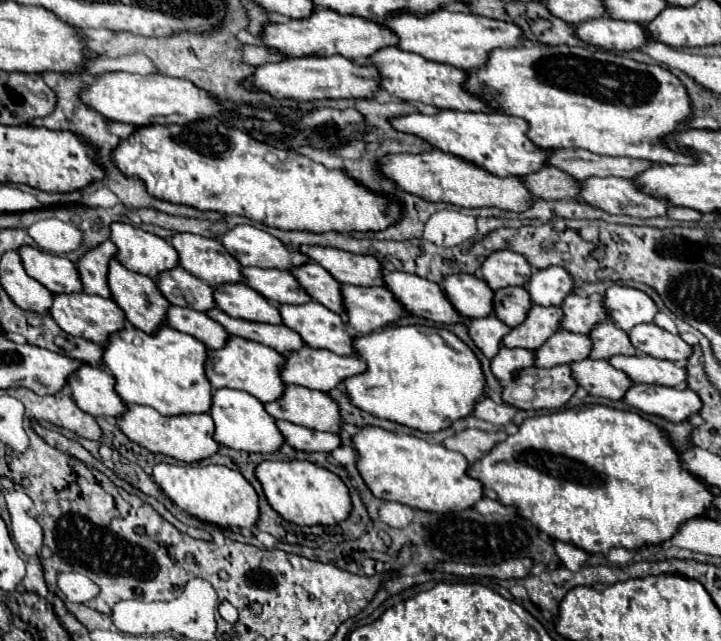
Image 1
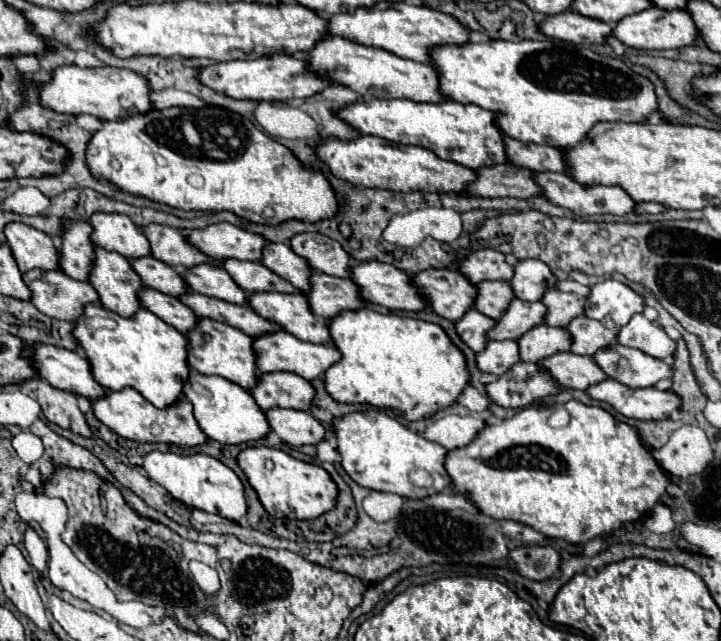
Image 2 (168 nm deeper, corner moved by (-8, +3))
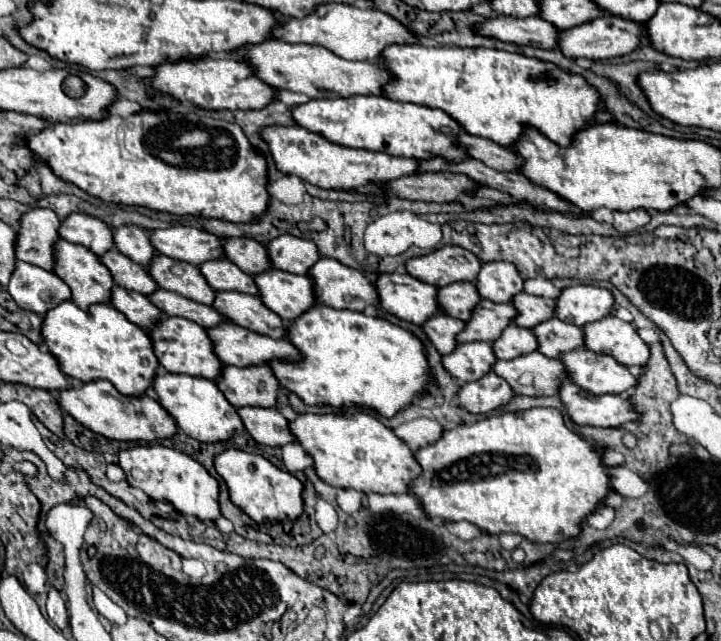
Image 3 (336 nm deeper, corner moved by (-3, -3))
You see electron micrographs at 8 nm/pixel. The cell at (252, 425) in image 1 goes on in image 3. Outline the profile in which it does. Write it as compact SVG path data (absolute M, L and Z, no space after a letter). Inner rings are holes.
M161 372L155 376L153 390L157 392L161 406L175 418L179 428L199 442L229 442L237 434L245 432L237 408L231 406L225 394L217 388L217 384L207 378Z

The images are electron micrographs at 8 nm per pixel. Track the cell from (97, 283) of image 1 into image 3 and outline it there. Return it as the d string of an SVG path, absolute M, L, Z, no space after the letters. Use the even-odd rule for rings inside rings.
M35 208L19 220L19 238L15 254L19 260L35 264L43 270L55 270L55 244L61 240L61 220L49 208Z

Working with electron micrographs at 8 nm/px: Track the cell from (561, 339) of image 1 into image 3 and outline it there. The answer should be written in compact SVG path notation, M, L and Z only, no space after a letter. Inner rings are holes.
M515 324L507 326L507 330L503 330L501 338L493 342L493 350L499 360L513 360L517 356L531 354L537 348L539 348L539 342L537 342L535 332L515 326Z

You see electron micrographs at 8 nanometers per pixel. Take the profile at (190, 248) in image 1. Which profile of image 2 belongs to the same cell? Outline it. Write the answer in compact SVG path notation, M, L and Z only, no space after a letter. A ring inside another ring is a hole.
M148 224L142 228L144 236L148 236L148 242L150 242L150 256L154 256L156 260L162 260L164 264L172 266L174 270L180 270L180 268L192 268L196 264L202 264L202 262L212 262L212 258L204 256L200 250L192 248L186 240L184 240L184 234L176 228L170 228L170 226L162 226L162 224Z

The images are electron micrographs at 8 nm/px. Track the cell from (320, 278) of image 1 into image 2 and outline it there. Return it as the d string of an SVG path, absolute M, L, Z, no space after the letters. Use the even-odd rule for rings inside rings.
M274 242L264 244L260 264L264 264L280 278L288 280L294 288L300 288L300 290L308 288L308 276L312 274L312 270L308 268L308 262L296 256L286 244L274 244Z

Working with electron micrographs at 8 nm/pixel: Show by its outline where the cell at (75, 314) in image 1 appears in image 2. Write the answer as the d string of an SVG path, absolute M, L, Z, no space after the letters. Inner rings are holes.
M40 268L22 274L32 298L30 302L46 316L66 322L76 322L86 304L96 304L98 294L88 282L72 280L60 270L44 272Z

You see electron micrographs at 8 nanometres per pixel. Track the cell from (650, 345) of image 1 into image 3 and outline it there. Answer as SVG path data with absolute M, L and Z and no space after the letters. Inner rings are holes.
M617 316L603 318L603 322L593 322L591 326L583 326L583 330L585 330L585 346L593 352L611 354L611 356L615 356L615 360L619 360L627 366L645 366L649 360L649 346L637 334L635 326L619 320Z

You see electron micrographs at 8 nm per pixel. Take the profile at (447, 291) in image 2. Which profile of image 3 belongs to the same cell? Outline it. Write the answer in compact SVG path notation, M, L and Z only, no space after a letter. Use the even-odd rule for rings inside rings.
M381 274L375 284L379 290L379 306L407 322L425 324L441 312L437 298L439 288L421 282L411 274Z

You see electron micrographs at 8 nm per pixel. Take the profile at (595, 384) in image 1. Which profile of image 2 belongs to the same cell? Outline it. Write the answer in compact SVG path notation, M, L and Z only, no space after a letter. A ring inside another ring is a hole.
M556 352L544 360L538 360L536 364L544 368L562 388L586 390L590 384L608 378L590 356L578 356L572 352Z

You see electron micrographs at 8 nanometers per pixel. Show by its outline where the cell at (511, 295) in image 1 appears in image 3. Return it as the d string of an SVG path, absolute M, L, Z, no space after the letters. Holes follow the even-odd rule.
M453 282L439 288L439 304L441 310L453 318L463 322L471 320L473 310L481 302L481 294L473 282Z

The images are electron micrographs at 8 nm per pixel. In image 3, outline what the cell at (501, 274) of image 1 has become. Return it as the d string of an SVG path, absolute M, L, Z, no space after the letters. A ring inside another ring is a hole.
M443 246L431 254L411 258L405 268L421 282L447 286L451 282L473 282L481 270L481 260L465 248Z

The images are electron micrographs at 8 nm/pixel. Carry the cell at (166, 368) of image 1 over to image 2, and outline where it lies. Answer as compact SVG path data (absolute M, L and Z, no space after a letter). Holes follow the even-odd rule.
M88 304L84 308L84 314L74 324L72 336L86 354L94 380L106 390L120 390L124 386L132 386L150 404L156 404L158 408L166 408L182 396L182 386L190 372L186 362L186 336L176 332L176 328L168 326L164 320L160 320L146 308L140 308L134 316L124 318L114 312L108 312L98 304ZM92 316L110 318L116 322L116 326L90 330L86 328L84 318Z

